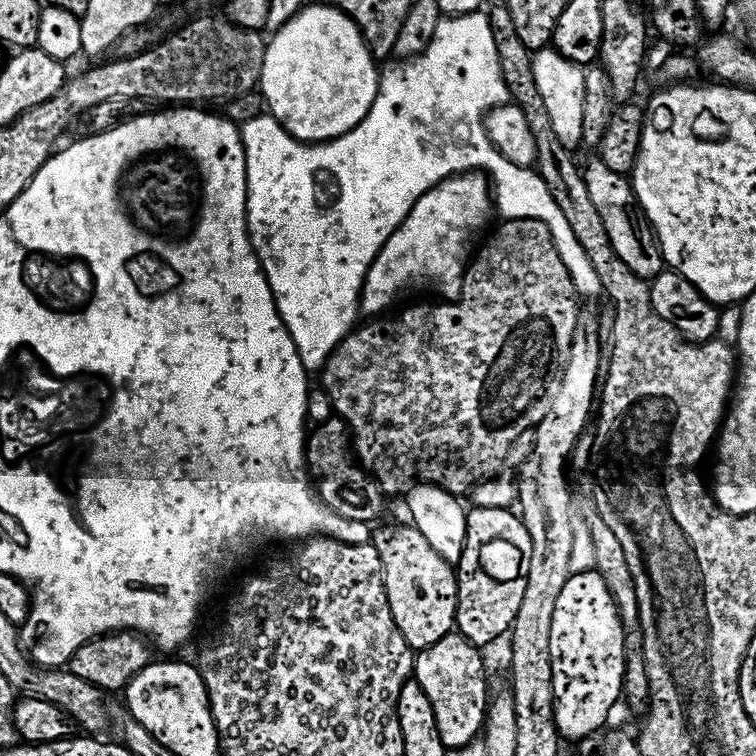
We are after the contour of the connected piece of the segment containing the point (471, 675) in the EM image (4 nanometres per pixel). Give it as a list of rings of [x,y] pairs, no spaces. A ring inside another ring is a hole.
[[[453,630],[440,634],[430,646],[419,649],[414,656],[414,679],[422,686],[430,706],[434,706],[434,722],[442,738],[445,749],[467,748],[481,735],[484,717],[488,711],[490,691],[484,681],[484,660],[480,657],[481,649],[473,644],[467,635]]]

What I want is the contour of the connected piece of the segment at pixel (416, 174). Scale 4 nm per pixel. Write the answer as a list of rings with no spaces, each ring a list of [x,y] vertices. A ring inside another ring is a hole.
[[[473,10],[449,15],[436,23],[434,38],[427,46],[420,51],[420,55],[405,59],[403,62],[396,62],[393,68],[388,68],[379,73],[376,86],[376,98],[366,118],[358,122],[346,134],[334,137],[333,140],[323,142],[305,142],[296,140],[288,131],[280,125],[270,114],[264,116],[252,116],[245,124],[239,125],[240,141],[244,147],[244,161],[246,162],[246,186],[248,187],[248,238],[252,242],[252,250],[260,260],[260,270],[263,272],[268,285],[272,291],[272,301],[276,303],[276,312],[280,315],[280,321],[290,334],[294,346],[300,355],[300,361],[304,371],[309,374],[319,373],[328,361],[332,351],[342,343],[344,337],[352,331],[357,323],[358,309],[360,307],[360,292],[364,288],[364,279],[374,262],[374,258],[382,250],[382,246],[394,234],[394,230],[410,214],[416,199],[426,194],[437,184],[447,181],[457,174],[472,174],[479,170],[481,173],[488,172],[492,179],[491,191],[494,193],[494,208],[497,213],[501,212],[504,220],[517,220],[518,218],[530,218],[542,222],[550,230],[550,234],[556,233],[556,212],[558,202],[550,194],[546,182],[541,178],[540,173],[532,168],[519,168],[514,162],[506,162],[502,154],[490,142],[490,138],[484,129],[484,115],[490,109],[500,104],[509,103],[510,97],[506,90],[506,82],[502,78],[502,70],[498,66],[498,50],[494,46],[494,34],[490,30],[490,22],[483,11]],[[416,67],[416,73],[409,72]]]

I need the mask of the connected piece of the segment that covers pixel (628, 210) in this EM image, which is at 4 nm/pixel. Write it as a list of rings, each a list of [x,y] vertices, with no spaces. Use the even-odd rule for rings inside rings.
[[[592,158],[588,165],[585,163],[582,175],[586,180],[586,190],[590,190],[590,202],[594,202],[594,210],[598,210],[598,218],[602,218],[602,226],[606,226],[610,246],[614,246],[618,258],[622,258],[622,262],[626,262],[634,274],[655,278],[666,263],[660,254],[656,233],[636,202],[629,177],[623,172],[610,170],[610,166],[606,166],[606,162],[599,158]]]

